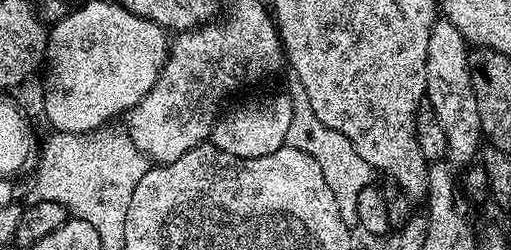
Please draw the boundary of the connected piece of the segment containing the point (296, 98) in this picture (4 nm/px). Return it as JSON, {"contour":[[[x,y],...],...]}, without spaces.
{"contour":[[[293,71],[287,73],[285,93],[292,99],[292,114],[290,127],[286,132],[286,146],[296,150],[302,150],[314,158],[326,179],[326,184],[334,191],[339,202],[338,210],[344,220],[352,222],[356,219],[357,202],[355,193],[371,185],[374,169],[364,158],[350,145],[350,140],[338,130],[332,130],[325,123],[319,121],[318,116],[311,109],[310,98],[306,95],[306,88],[302,78]]]}

